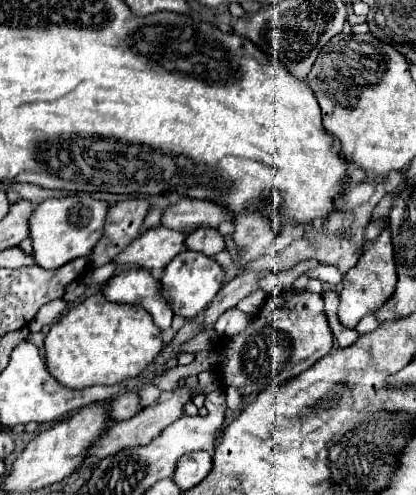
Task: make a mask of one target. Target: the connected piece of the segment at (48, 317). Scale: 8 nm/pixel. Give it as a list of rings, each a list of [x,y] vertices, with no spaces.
[[[63,299],[47,303],[45,307],[39,309],[39,313],[35,315],[35,319],[29,323],[29,329],[31,331],[41,331],[45,325],[51,325],[65,311],[65,307],[67,307],[67,303]]]

